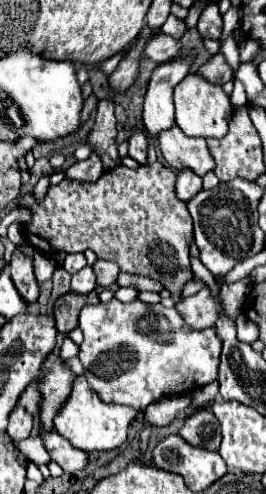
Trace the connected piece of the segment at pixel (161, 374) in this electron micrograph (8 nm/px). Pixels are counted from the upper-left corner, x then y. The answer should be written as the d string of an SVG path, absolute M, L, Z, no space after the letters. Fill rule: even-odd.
M111 299L109 303L87 305L79 313L79 329L85 337L79 351L85 375L91 387L97 391L97 395L107 403L119 403L145 411L147 405L159 401L161 397L185 395L217 379L221 339L215 333L215 327L195 331L181 319L177 309L167 309L161 303L147 305L139 299L131 303L121 303L117 299Z

